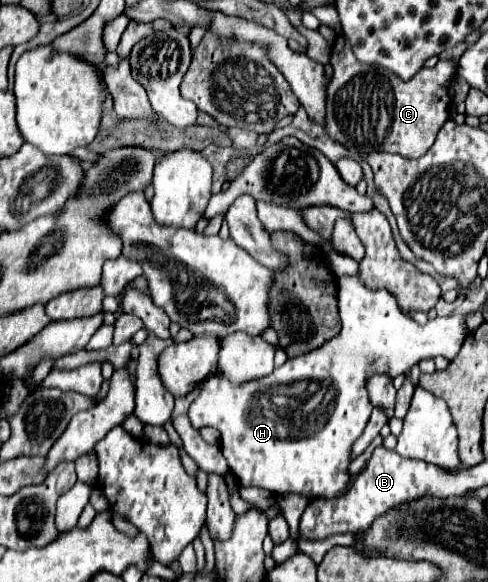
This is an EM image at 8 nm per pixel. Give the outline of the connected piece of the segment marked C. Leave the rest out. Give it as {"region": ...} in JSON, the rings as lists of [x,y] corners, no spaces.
{"region":[[[338,35],[332,45],[332,67],[334,67],[334,77],[326,89],[328,95],[326,95],[324,127],[334,141],[344,145],[350,153],[368,155],[376,151],[386,151],[386,153],[400,153],[402,157],[408,159],[418,159],[432,147],[438,129],[448,119],[448,109],[450,109],[448,87],[454,77],[454,65],[450,61],[438,61],[436,67],[432,69],[424,67],[410,81],[402,81],[384,67],[358,63],[352,53],[352,47],[348,45],[348,39],[344,35]]]}

